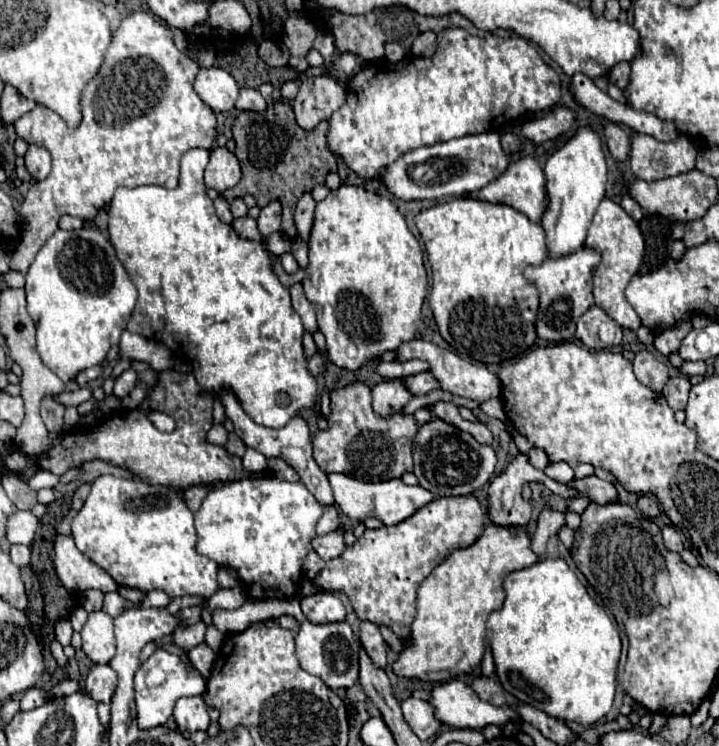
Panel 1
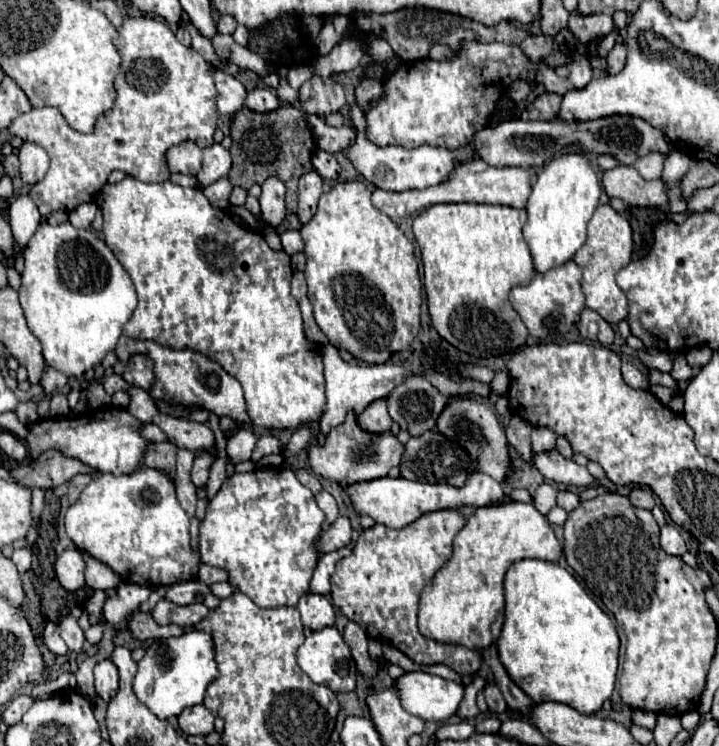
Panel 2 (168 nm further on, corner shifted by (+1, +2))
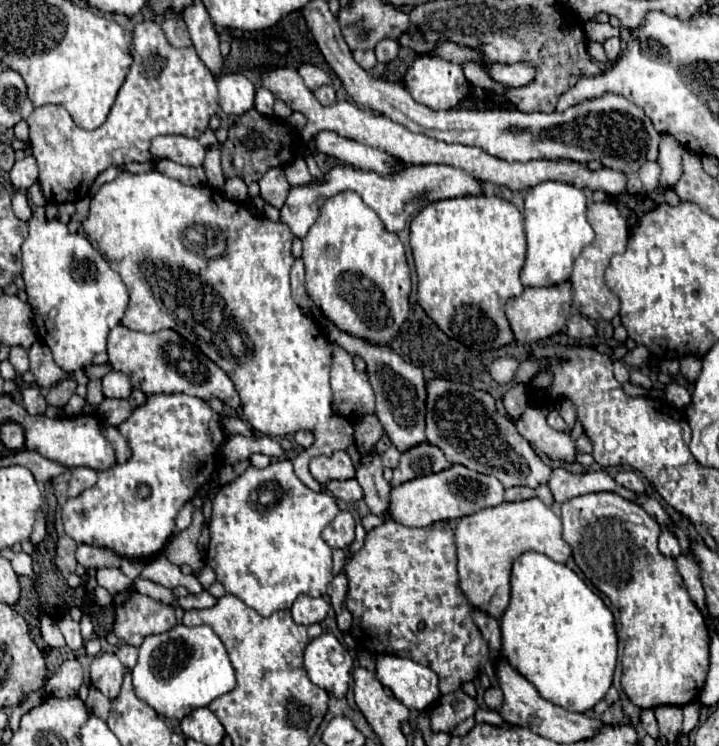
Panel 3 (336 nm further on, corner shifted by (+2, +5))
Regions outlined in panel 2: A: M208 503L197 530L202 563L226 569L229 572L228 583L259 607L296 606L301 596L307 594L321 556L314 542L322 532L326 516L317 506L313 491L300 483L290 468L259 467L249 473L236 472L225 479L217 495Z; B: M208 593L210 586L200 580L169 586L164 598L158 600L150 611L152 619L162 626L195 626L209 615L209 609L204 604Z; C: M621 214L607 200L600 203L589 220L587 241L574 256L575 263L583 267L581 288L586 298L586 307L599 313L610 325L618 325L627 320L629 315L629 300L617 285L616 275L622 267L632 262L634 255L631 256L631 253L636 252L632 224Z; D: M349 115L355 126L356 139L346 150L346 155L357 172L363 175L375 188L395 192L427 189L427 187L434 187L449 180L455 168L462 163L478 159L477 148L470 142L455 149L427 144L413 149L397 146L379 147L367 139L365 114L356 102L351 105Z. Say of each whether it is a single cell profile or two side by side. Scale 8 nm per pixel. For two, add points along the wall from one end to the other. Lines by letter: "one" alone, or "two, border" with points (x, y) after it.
A: one
B: two, border (164, 598), (181, 605), (203, 602)
C: one
D: one

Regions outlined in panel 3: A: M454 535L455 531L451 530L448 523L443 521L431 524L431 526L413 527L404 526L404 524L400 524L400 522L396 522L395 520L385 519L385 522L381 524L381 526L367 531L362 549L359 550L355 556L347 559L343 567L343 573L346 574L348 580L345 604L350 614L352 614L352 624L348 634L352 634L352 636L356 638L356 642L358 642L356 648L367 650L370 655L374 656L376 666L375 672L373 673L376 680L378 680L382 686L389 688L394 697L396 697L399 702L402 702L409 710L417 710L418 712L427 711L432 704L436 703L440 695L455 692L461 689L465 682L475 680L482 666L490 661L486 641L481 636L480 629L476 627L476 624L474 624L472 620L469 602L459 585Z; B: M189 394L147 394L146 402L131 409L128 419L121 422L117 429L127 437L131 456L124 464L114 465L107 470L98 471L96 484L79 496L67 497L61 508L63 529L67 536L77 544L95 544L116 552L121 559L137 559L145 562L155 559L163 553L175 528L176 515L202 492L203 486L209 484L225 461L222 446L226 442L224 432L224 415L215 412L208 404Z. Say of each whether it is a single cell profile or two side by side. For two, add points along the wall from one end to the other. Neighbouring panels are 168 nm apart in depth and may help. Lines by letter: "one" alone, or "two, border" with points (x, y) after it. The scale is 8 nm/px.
A: two, border (374, 656), (377, 653), (393, 653), (411, 657), (427, 665), (437, 676), (440, 694)
B: one

